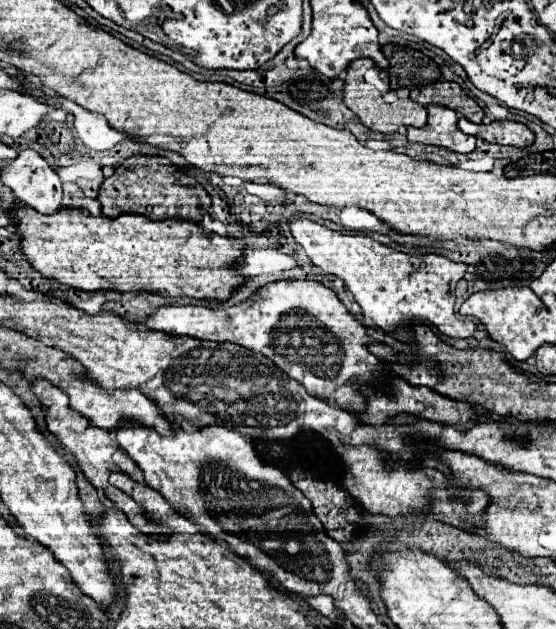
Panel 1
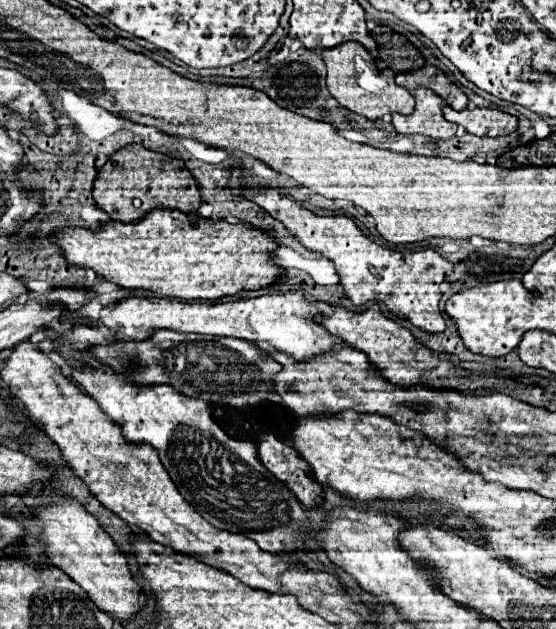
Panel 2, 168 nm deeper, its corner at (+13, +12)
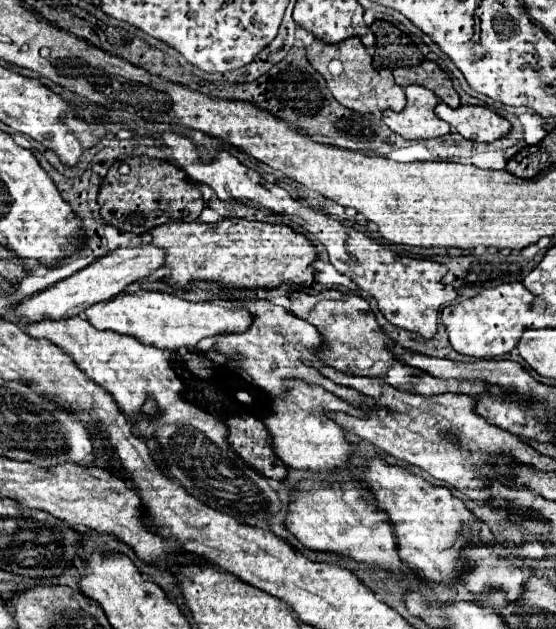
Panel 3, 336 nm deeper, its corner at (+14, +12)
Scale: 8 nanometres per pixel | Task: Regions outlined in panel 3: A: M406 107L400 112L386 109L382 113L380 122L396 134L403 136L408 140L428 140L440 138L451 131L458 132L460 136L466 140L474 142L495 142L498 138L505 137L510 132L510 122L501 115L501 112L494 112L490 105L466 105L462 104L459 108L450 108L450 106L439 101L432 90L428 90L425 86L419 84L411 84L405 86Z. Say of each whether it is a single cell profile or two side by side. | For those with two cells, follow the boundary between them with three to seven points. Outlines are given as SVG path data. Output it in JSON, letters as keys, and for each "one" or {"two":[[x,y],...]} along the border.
{"A":{"two":[[439,101],[434,107],[434,112],[452,130]]}}

